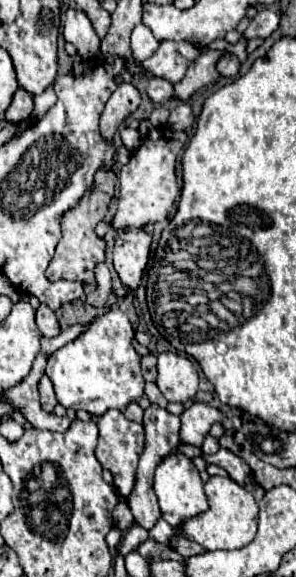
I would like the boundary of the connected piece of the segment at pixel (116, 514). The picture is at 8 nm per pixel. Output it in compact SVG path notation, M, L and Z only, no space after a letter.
M118 498L116 506L114 506L114 510L112 510L112 518L114 518L116 528L120 528L120 530L126 530L126 528L132 526L134 516L130 514L130 508L126 506L126 500L124 500L124 498Z

